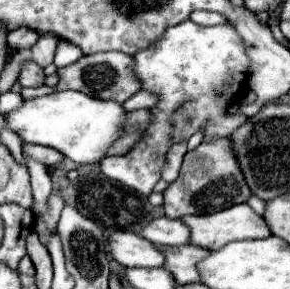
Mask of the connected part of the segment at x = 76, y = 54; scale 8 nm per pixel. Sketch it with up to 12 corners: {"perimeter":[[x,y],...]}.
{"perimeter":[[59,39],[55,53],[57,61],[71,65],[81,57],[83,51],[65,39]]}

